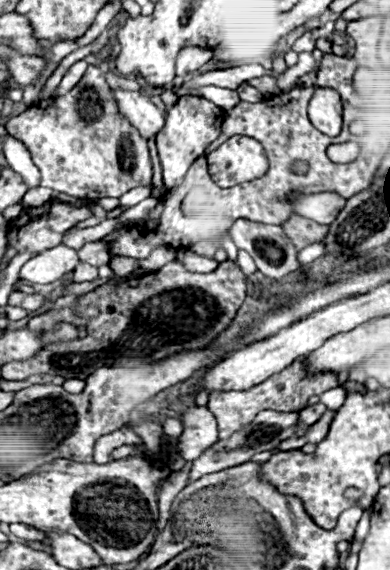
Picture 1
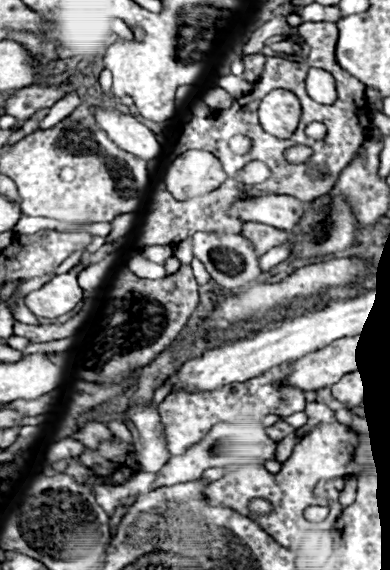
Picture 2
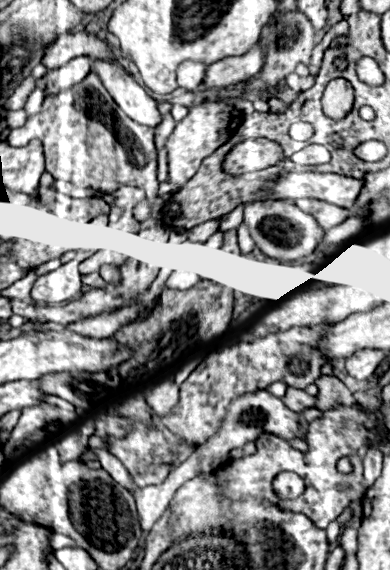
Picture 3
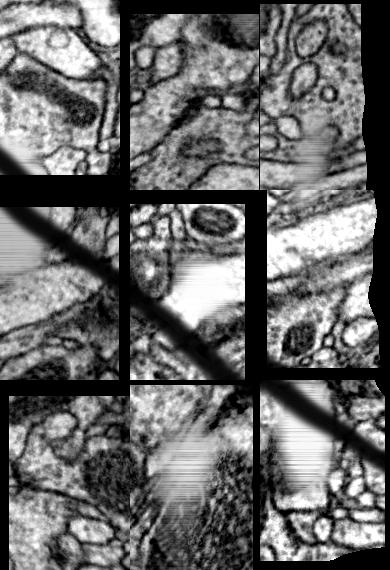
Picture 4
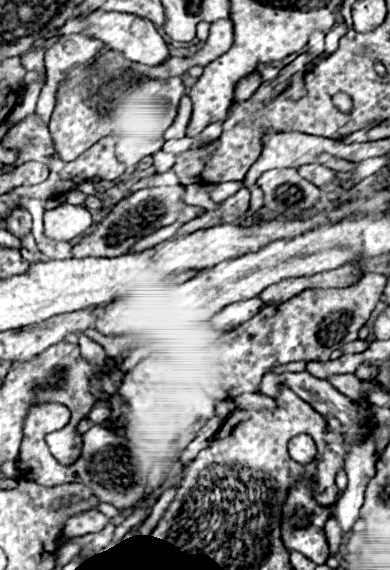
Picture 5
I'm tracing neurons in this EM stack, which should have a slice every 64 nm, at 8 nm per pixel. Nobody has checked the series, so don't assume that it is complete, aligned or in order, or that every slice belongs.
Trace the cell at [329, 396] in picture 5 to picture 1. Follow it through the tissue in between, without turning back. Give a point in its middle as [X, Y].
[268, 430]

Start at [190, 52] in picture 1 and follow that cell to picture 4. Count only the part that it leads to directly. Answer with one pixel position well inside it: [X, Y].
[144, 55]

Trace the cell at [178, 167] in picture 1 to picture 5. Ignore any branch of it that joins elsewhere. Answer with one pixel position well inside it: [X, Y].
[275, 10]

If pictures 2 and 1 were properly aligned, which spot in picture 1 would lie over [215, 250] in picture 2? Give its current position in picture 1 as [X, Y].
[259, 236]

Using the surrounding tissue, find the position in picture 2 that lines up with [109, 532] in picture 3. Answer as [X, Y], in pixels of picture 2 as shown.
[70, 540]

